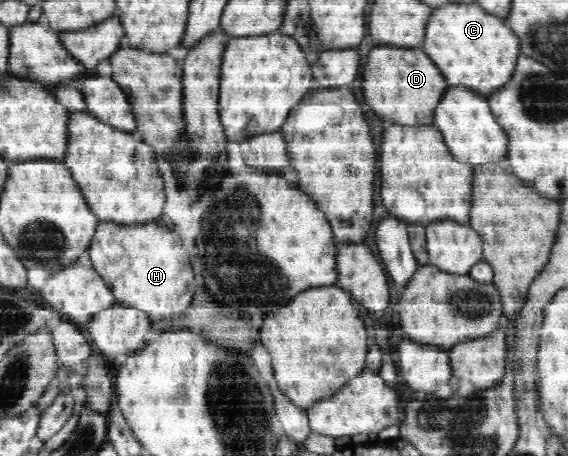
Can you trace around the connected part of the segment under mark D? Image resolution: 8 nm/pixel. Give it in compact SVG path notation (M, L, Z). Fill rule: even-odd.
M374 47L372 49L366 75L361 81L364 97L368 101L372 101L372 103L366 104L370 105L376 116L382 113L384 119L386 117L396 119L402 126L432 125L435 107L442 99L442 91L444 91L444 87L448 87L448 83L444 83L439 66L435 62L432 63L430 59L431 57L426 55L426 52L420 47L406 49ZM380 65L382 65L382 75L380 75L380 71L378 71L378 75L368 73L372 67L380 69Z

